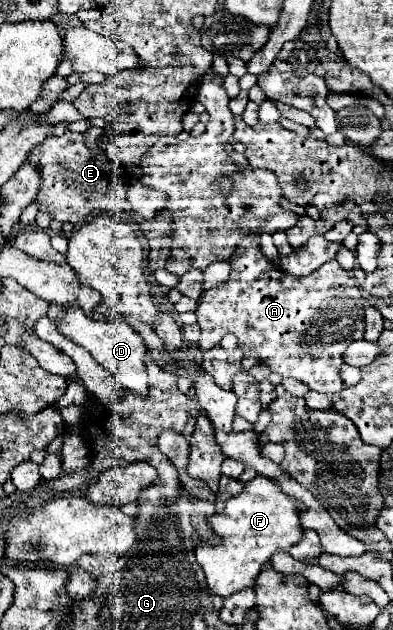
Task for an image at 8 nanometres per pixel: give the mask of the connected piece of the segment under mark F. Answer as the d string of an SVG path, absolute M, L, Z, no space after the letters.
M255 476L253 480L245 482L243 492L227 500L221 514L209 516L209 524L213 532L223 538L223 546L195 546L197 562L205 572L209 592L225 598L243 588L253 588L255 578L259 576L259 568L267 564L275 552L289 552L289 548L303 538L299 518L299 500L287 496L277 480Z

